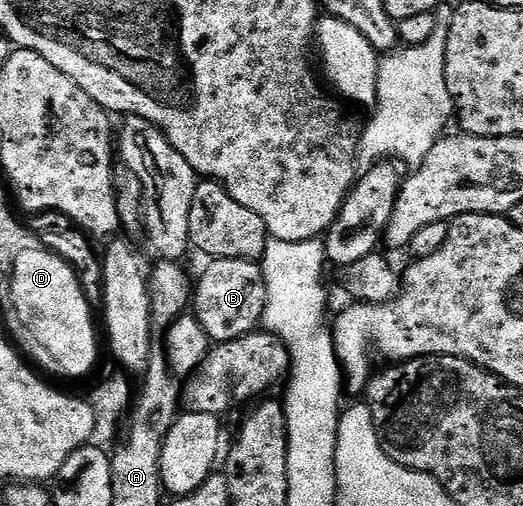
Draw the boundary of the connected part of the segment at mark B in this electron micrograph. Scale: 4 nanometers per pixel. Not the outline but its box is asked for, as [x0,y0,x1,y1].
[192,258,266,342]

